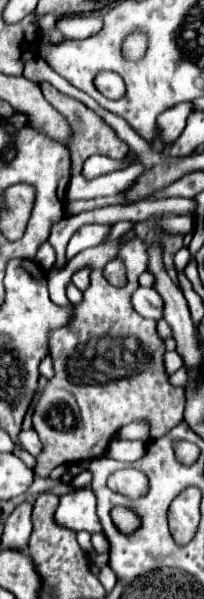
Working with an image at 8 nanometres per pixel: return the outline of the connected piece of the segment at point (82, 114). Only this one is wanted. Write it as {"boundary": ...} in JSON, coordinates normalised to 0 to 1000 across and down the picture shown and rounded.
{"boundary":[[[216,139],[216,145],[225,149],[211,150],[211,159],[225,164],[225,169],[245,172],[279,185],[304,189],[343,210],[353,212],[358,225],[333,235],[333,242],[319,245],[343,252],[343,265],[353,265],[353,292],[382,292],[402,285],[402,275],[412,275],[412,269],[441,262],[441,259],[471,259],[471,255],[490,255],[490,259],[529,259],[529,262],[549,262],[549,265],[598,265],[598,262],[618,262],[618,255],[637,252],[637,245],[559,222],[559,215],[539,212],[539,209],[520,209],[461,185],[441,185],[422,175],[402,175],[392,169],[324,162],[324,159],[304,159],[275,145],[255,145],[245,139]]]}

